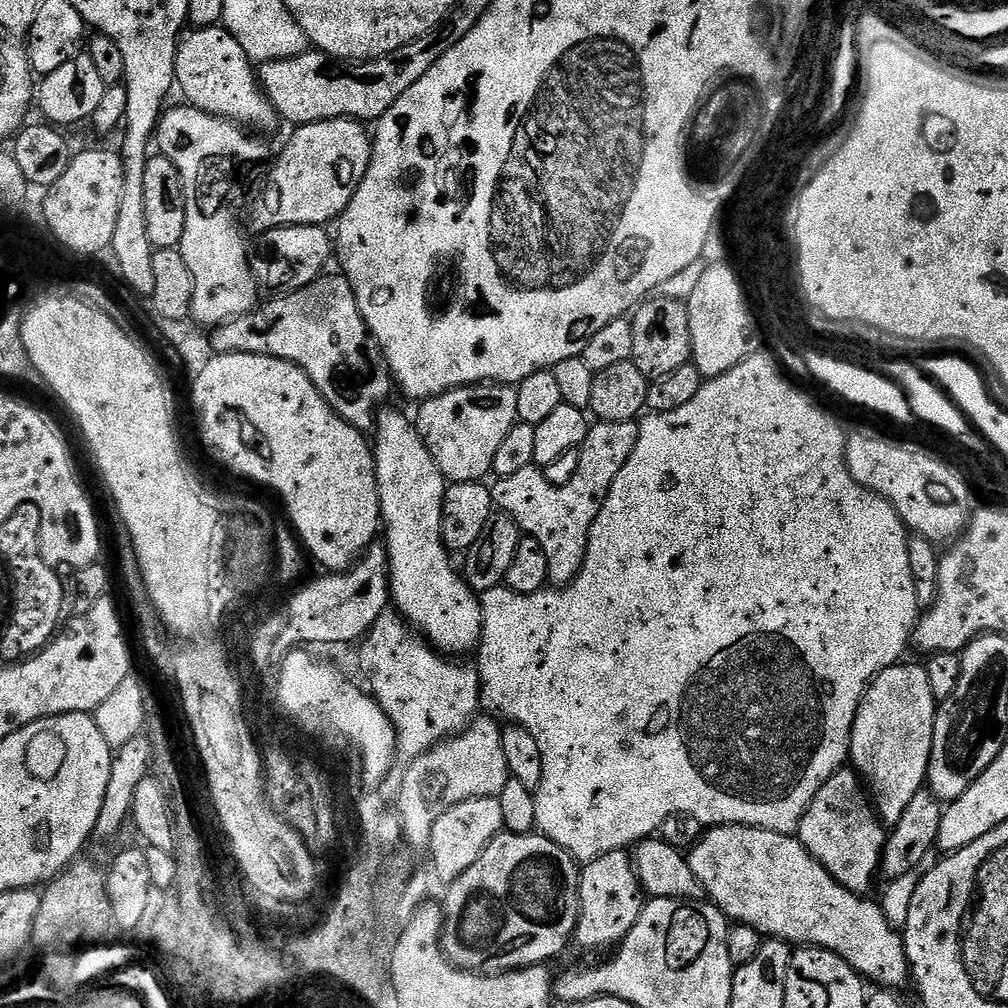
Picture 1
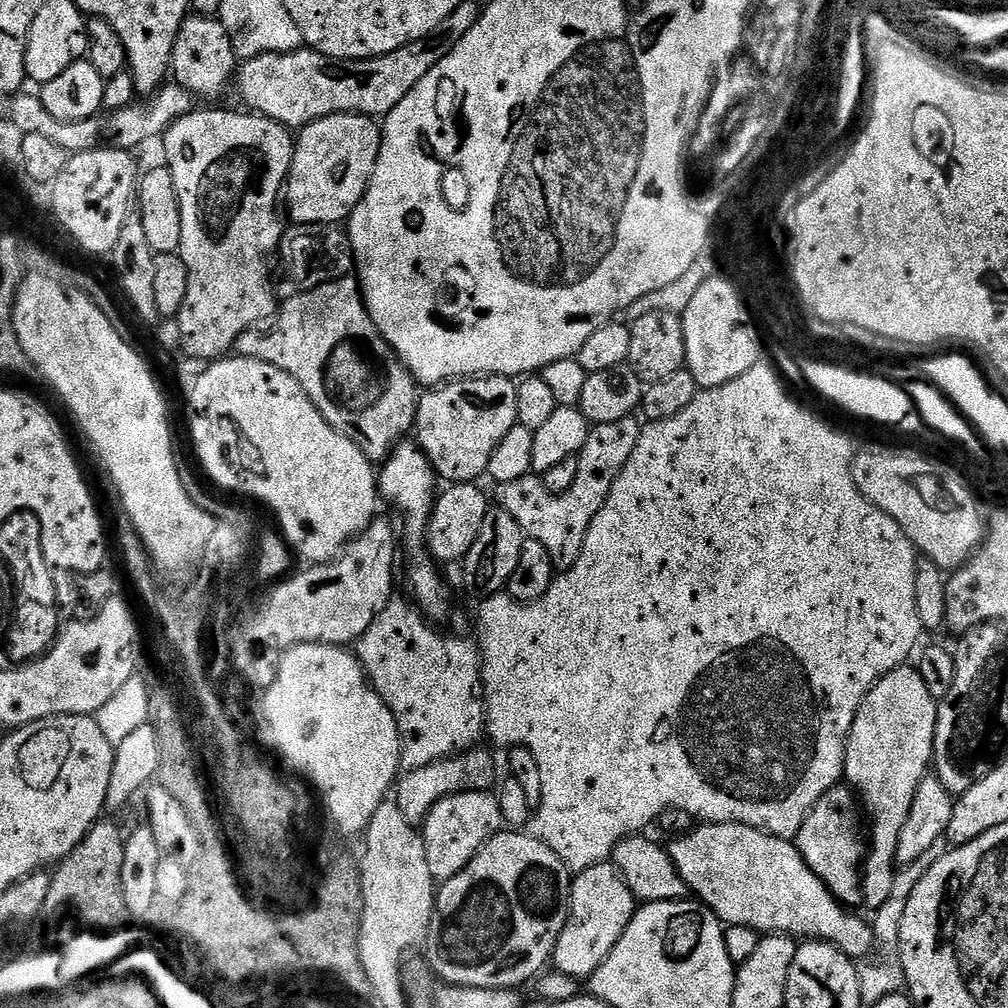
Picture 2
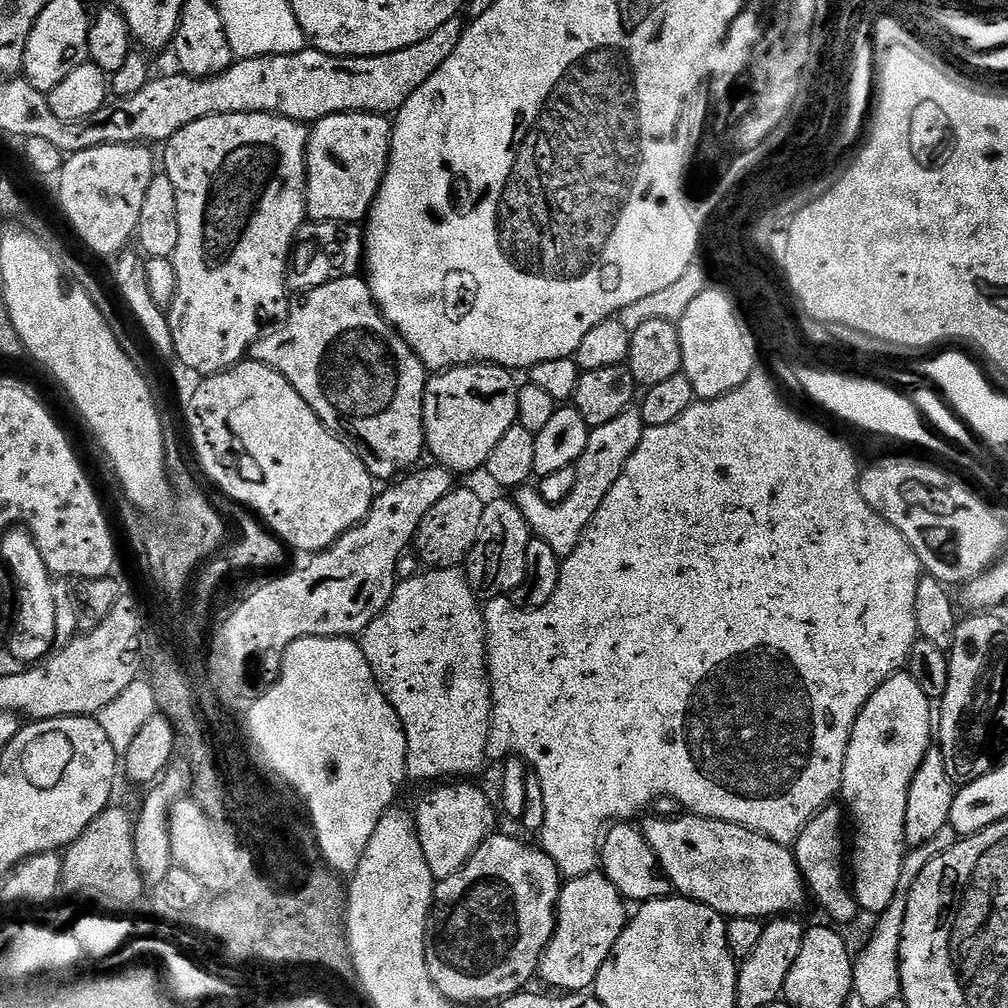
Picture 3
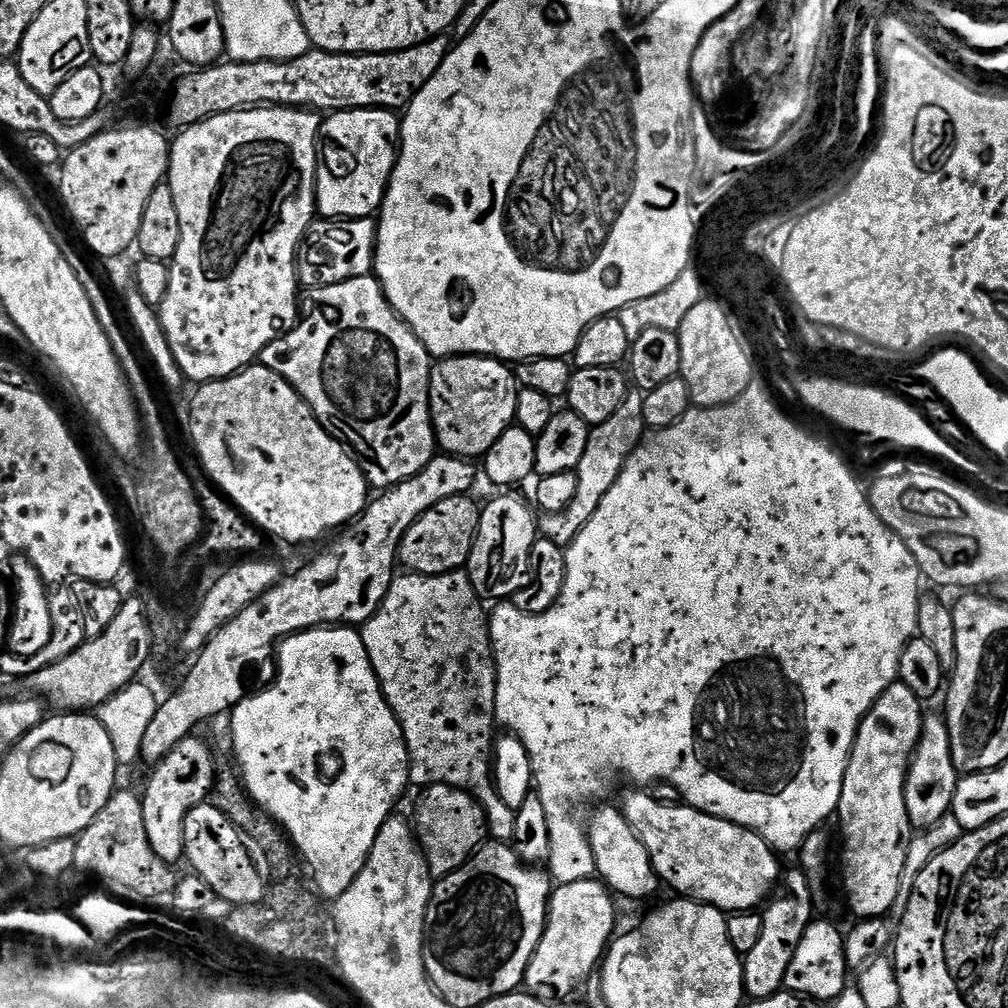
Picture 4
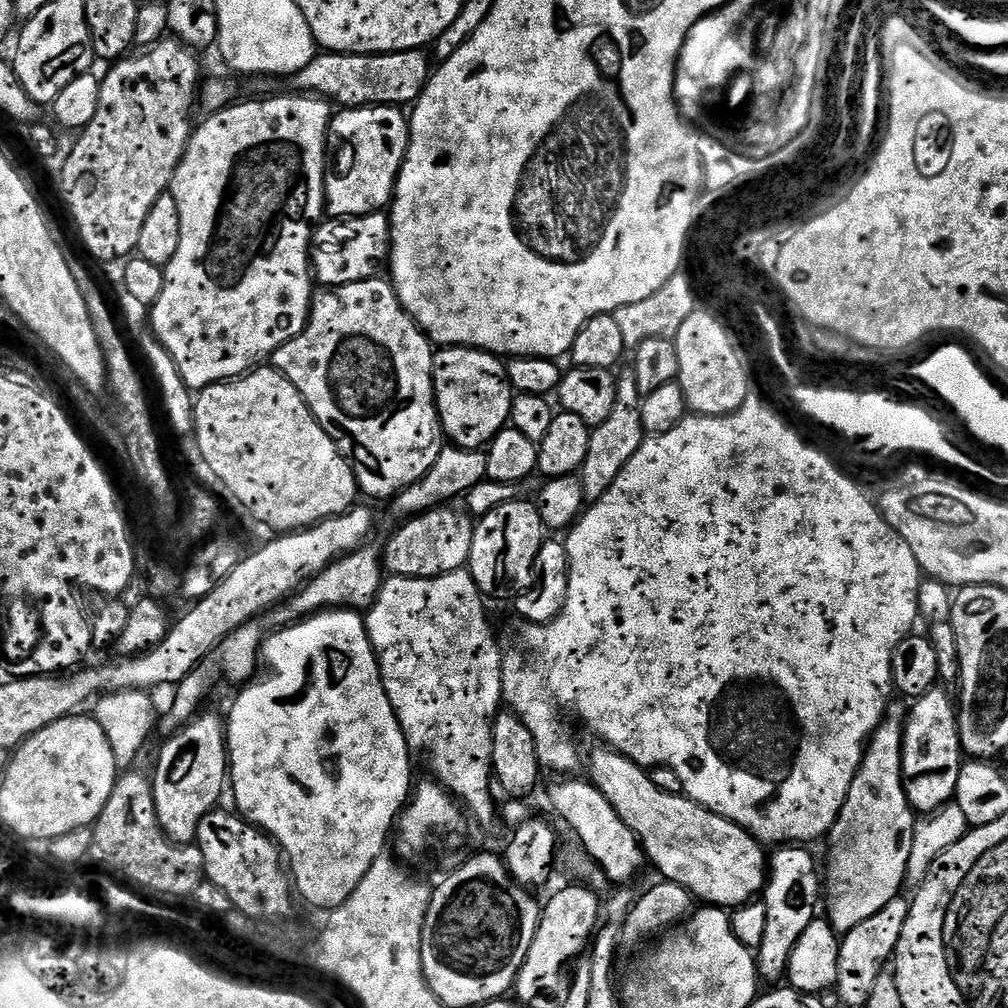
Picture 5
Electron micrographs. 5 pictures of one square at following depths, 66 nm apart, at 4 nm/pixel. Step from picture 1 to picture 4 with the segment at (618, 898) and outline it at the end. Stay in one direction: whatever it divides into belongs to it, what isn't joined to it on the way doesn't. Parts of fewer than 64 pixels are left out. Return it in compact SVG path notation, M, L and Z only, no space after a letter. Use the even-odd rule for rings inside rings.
M596 878L562 884L553 891L544 933L524 975L523 987L531 996L549 1002L564 1000L601 967L616 932L615 902L608 885Z

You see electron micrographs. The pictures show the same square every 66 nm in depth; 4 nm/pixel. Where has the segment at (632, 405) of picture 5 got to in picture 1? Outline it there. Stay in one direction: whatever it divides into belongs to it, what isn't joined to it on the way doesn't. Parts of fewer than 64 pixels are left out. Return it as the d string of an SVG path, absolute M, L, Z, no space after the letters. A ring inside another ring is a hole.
M636 420L593 423L586 442L579 449L578 470L566 486L551 484L536 464L499 477L495 481L497 484L491 485L493 505L513 520L523 535L533 536L542 545L542 550L546 550L549 585L570 584L582 570L594 518L598 518L598 510L602 510L602 502L606 502L610 486L614 486L614 478L618 478L622 466L626 466L626 458L634 454L639 433L640 425Z

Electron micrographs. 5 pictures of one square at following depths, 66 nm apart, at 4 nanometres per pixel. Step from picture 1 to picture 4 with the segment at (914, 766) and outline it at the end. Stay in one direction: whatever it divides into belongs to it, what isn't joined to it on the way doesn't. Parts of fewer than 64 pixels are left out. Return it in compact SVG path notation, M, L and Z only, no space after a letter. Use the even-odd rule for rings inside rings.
M899 682L891 684L865 714L856 732L856 741L852 744L852 753L848 755L838 817L840 832L844 835L844 892L848 895L848 904L856 918L887 917L898 895L902 866L906 866L906 854L914 835L912 823L906 814L904 787L908 766L922 734L926 715L924 708L925 705L914 694L914 690L910 690L910 686Z

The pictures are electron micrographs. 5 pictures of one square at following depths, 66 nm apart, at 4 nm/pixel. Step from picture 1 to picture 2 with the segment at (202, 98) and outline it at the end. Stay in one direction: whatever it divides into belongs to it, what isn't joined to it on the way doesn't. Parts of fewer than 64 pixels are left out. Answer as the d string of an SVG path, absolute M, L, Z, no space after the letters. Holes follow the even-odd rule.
M189 15L178 30L178 38L174 42L170 72L175 83L182 85L196 98L220 96L224 87L233 83L237 71L238 57L230 42L230 34L226 34L226 26L216 18Z

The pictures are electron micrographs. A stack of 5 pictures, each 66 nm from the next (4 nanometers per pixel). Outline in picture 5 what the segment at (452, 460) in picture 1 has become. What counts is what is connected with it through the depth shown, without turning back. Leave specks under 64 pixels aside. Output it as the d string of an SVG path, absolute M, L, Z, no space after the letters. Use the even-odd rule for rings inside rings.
M441 347L432 358L432 381L440 425L455 447L483 449L511 421L514 389L501 357L478 348Z

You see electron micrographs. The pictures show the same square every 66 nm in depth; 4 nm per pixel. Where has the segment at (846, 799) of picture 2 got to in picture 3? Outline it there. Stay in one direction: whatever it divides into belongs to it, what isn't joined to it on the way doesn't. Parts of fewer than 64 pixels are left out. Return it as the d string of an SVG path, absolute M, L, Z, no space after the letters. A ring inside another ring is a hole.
M829 806L823 808L812 821L802 830L802 834L796 839L793 856L796 859L796 865L799 867L800 873L803 874L805 885L809 893L814 894L817 902L824 908L825 912L834 920L835 925L852 923L857 914L860 914L860 907L853 896L851 889L848 887L846 870L842 868L842 860L846 858L846 836L844 840L844 820L846 824L846 816L839 807Z

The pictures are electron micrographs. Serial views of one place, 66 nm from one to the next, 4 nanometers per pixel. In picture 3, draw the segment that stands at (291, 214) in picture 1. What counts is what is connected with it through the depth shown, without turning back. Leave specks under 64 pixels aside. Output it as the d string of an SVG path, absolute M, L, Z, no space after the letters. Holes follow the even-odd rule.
M339 112L311 125L308 137L308 216L316 222L355 224L367 217L392 149L393 121L374 112Z

